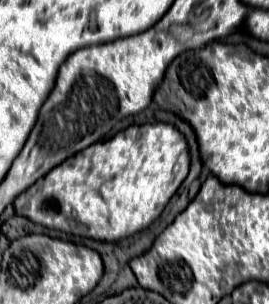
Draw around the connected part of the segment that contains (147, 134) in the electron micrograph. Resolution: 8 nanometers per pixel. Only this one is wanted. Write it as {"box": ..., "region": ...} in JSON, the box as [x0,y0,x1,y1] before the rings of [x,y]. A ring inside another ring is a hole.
{"box":[16,123,190,241],"region":[[[144,123],[132,125],[120,131],[108,141],[94,143],[74,157],[66,159],[54,167],[48,175],[38,179],[30,189],[26,189],[16,201],[16,213],[26,215],[30,221],[46,225],[50,229],[60,229],[68,233],[68,221],[80,223],[86,235],[98,241],[118,241],[122,237],[134,235],[148,225],[152,225],[164,211],[172,195],[178,191],[182,181],[190,171],[190,147],[186,137],[170,123]]]}

